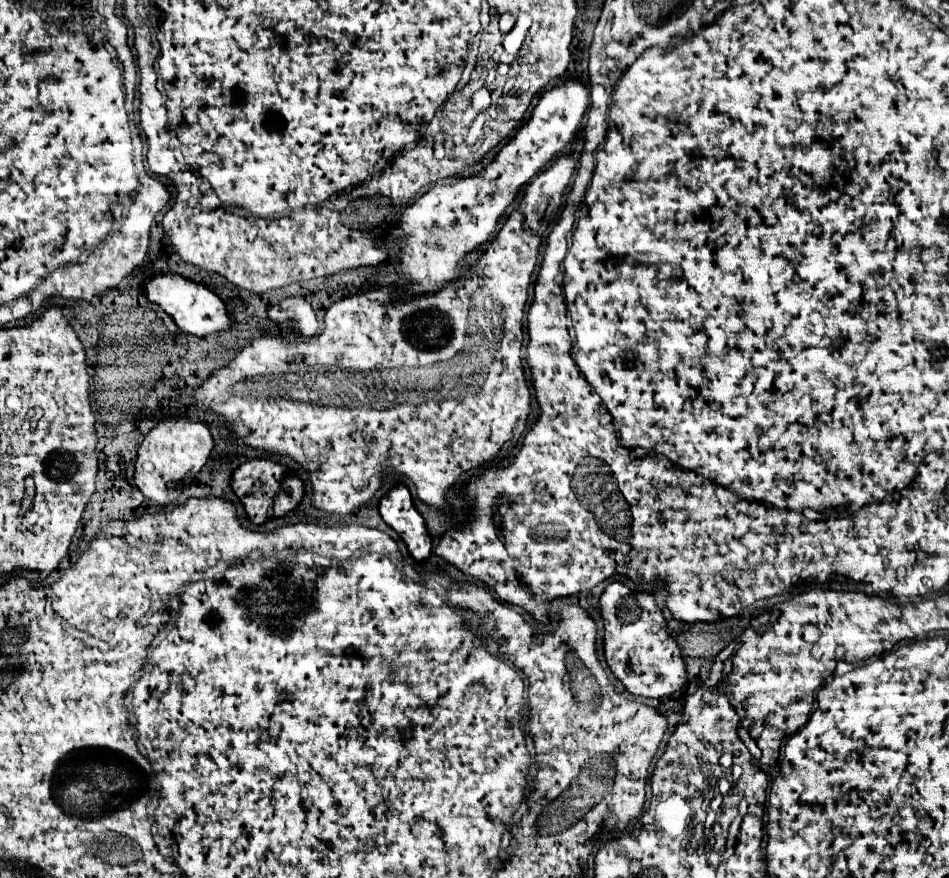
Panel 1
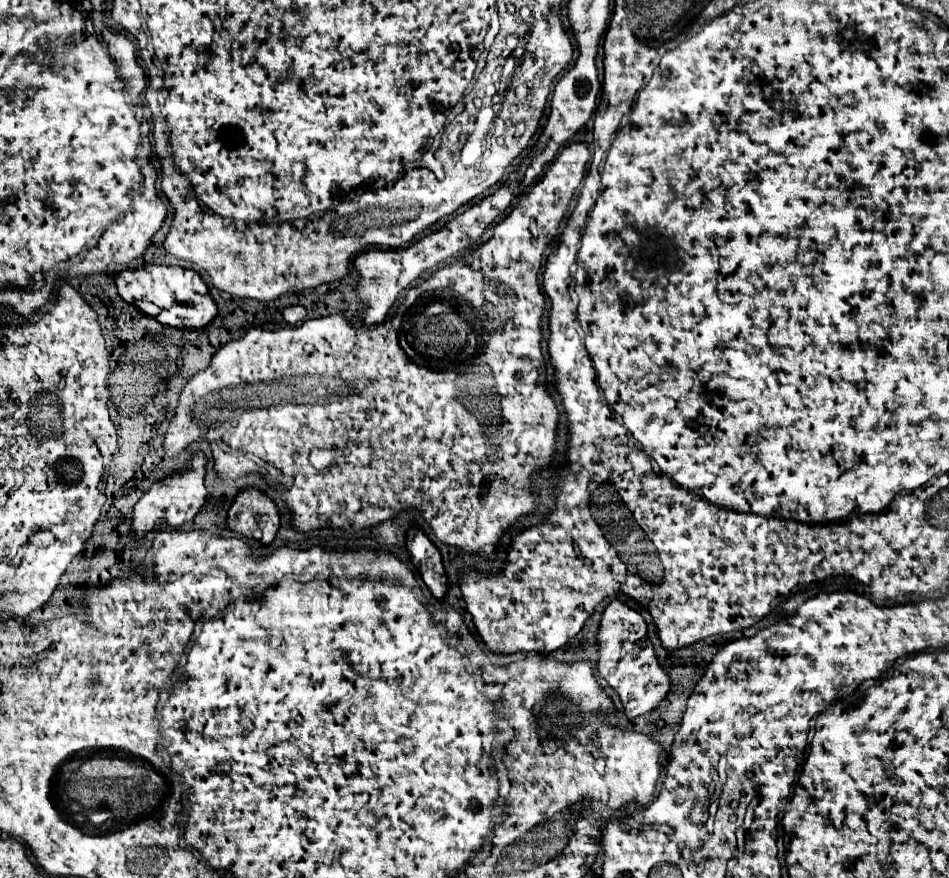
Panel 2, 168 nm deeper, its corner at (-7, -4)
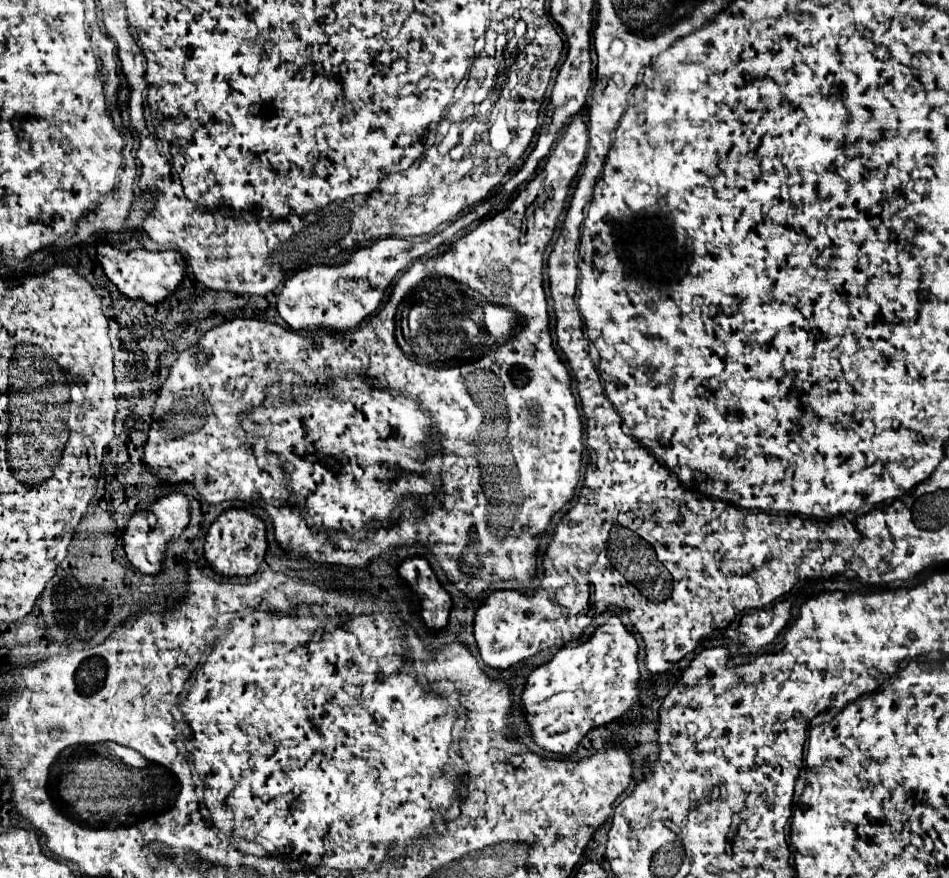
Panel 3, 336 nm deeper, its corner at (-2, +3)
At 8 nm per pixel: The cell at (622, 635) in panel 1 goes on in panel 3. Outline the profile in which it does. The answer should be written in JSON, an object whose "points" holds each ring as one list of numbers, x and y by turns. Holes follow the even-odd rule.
{"points":[[611,616,609,622,597,628,597,632,583,646,561,648,551,662,535,668,529,674,525,690,521,694,521,708,525,720,529,722,529,730,535,744,559,756,577,754,581,740,591,728,617,720,623,712,629,710,633,702,637,702,639,696,637,680,639,680,639,664,637,664,635,636,621,624,619,616]]}

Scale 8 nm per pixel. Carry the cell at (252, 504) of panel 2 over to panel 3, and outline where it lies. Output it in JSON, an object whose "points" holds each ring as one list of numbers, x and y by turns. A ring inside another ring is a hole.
{"points":[[227,510,217,518,215,524,211,524,203,554,207,562,211,564,213,572,217,572,219,576,223,578,247,576,249,578,259,570,265,550,267,550,265,524,257,516,249,514,247,510]]}

